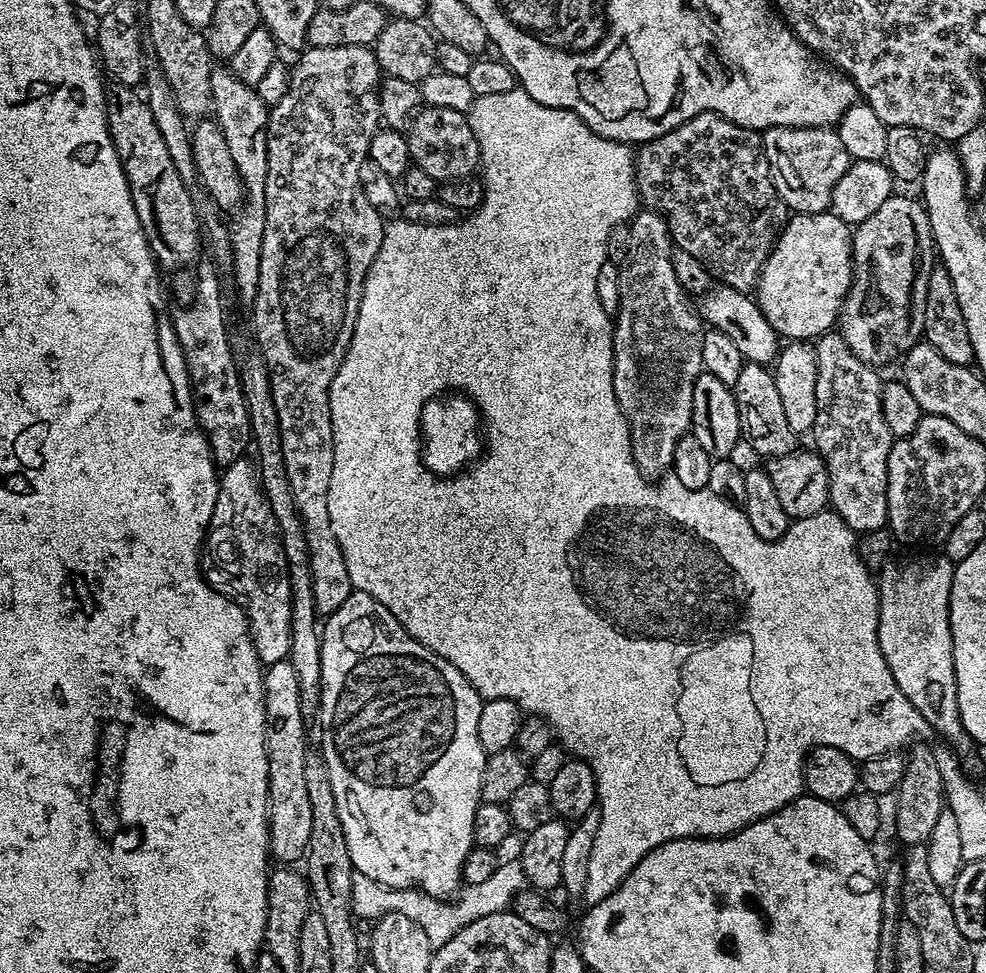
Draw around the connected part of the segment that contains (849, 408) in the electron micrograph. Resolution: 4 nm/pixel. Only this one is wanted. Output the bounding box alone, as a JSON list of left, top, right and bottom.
[810,330,894,534]

